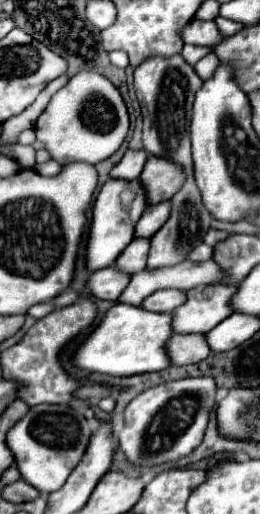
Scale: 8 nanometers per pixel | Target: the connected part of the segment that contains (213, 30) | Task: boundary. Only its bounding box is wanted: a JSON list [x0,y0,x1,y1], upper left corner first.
[180,19,222,49]

